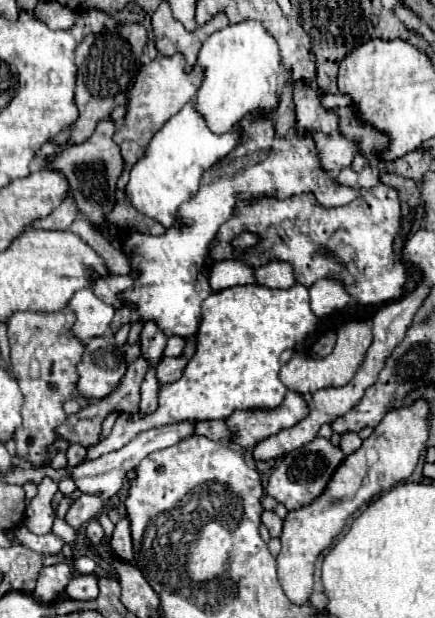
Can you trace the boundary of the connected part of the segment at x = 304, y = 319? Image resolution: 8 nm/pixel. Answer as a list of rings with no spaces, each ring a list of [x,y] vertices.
[[[301,283],[293,285],[291,289],[269,289],[263,285],[237,285],[223,289],[219,293],[211,293],[203,301],[203,319],[197,331],[197,351],[191,357],[183,377],[175,383],[161,385],[161,403],[155,413],[151,415],[127,415],[121,413],[119,419],[113,425],[113,431],[109,437],[105,437],[99,445],[87,449],[87,459],[93,461],[107,453],[107,445],[115,445],[115,449],[125,447],[131,439],[135,439],[141,431],[153,429],[153,427],[163,427],[169,423],[177,421],[203,421],[203,419],[227,419],[233,411],[237,409],[259,409],[259,407],[277,407],[285,393],[287,387],[279,381],[279,355],[285,349],[293,349],[299,341],[321,329],[319,317],[311,313],[309,305],[309,289]]]

